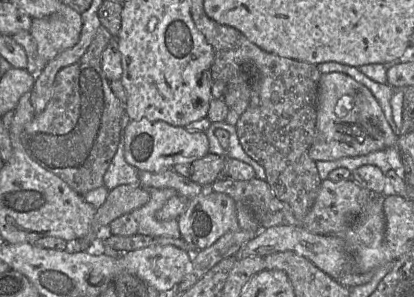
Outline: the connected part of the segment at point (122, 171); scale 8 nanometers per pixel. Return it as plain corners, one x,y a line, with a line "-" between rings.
126,111
121,116
119,142
116,152
104,174
104,185
108,190
118,185
140,185
138,181
138,169
130,165
124,157
125,128
131,121

